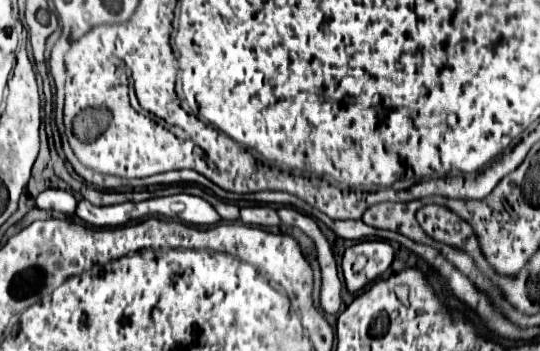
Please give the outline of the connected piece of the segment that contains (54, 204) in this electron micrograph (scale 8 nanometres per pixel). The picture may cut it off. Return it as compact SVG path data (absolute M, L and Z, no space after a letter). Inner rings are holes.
M45 189L43 193L37 195L35 203L39 209L59 211L65 215L73 215L77 207L77 199L69 191L63 191L63 189Z

